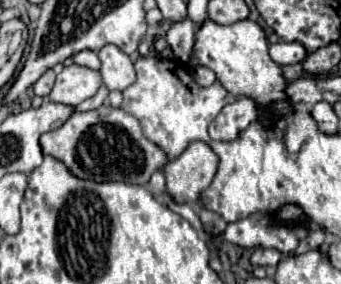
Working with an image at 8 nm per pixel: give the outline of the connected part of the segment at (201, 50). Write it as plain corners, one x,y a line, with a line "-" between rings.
206,20
204,26
196,30
196,44
190,58
190,66
208,66
216,74
216,80
232,96
246,96
254,100
262,112
268,112
260,116
260,124
264,128
272,128
278,118
284,118
294,112
294,106
286,94
286,80
282,76
282,70
268,56
268,42
264,30
252,20
240,20
228,26

